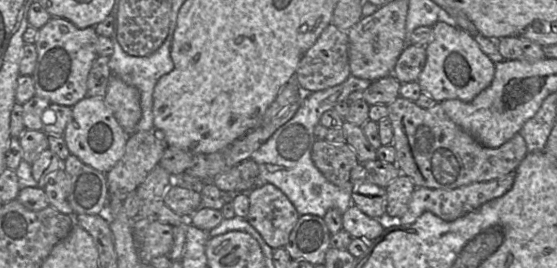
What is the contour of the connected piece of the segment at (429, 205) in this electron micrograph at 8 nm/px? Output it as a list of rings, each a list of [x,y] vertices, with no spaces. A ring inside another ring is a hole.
[[[512,171],[498,179],[486,182],[475,182],[453,190],[416,187],[410,198],[406,213],[400,218],[401,224],[413,224],[424,212],[431,212],[447,222],[454,221],[475,211],[484,203],[499,198],[507,193],[513,186],[515,175],[515,171]]]

